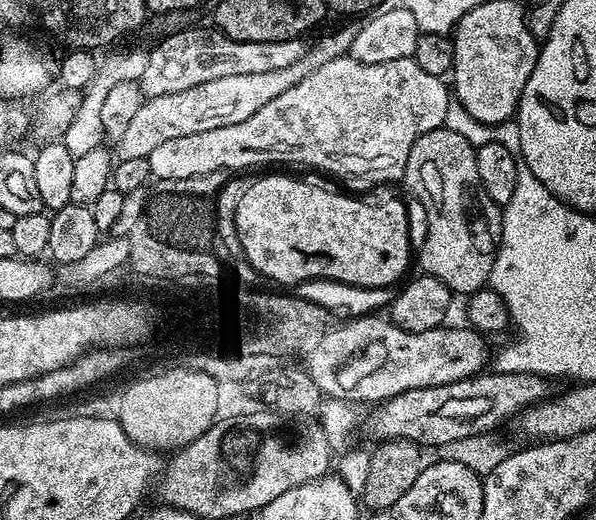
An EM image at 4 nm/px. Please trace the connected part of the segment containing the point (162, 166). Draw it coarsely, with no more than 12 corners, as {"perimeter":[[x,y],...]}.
{"perimeter":[[347,54],[252,118],[160,142],[155,181],[307,164],[401,181],[452,92]]}

